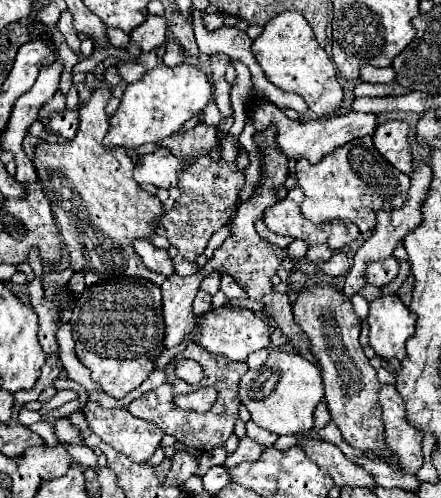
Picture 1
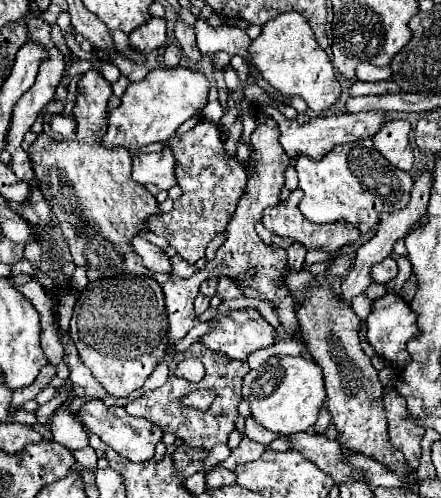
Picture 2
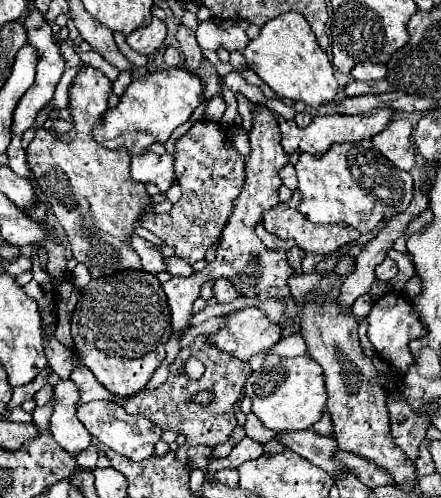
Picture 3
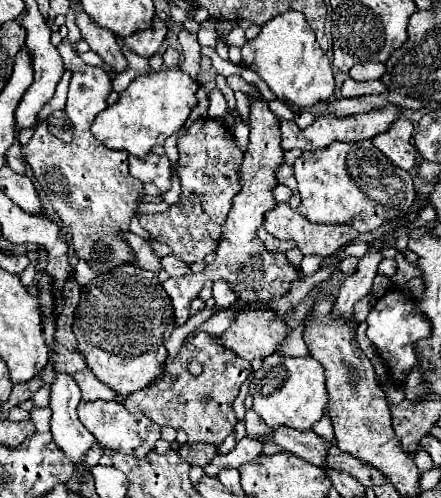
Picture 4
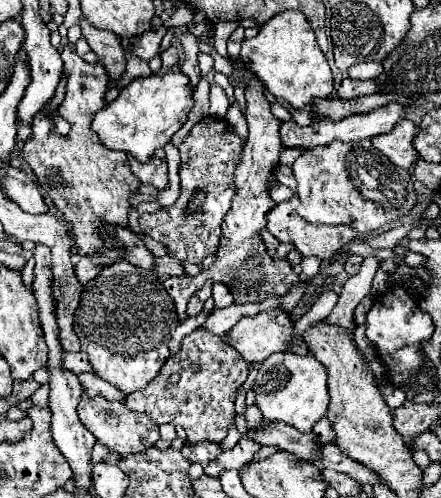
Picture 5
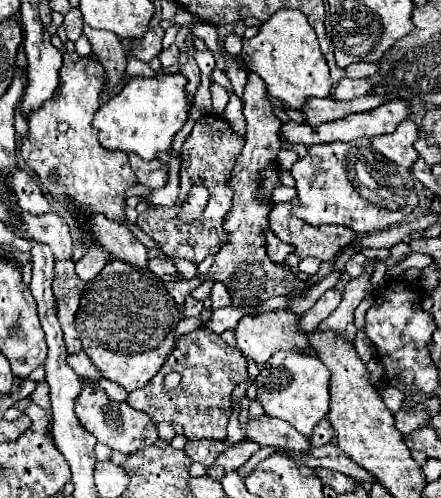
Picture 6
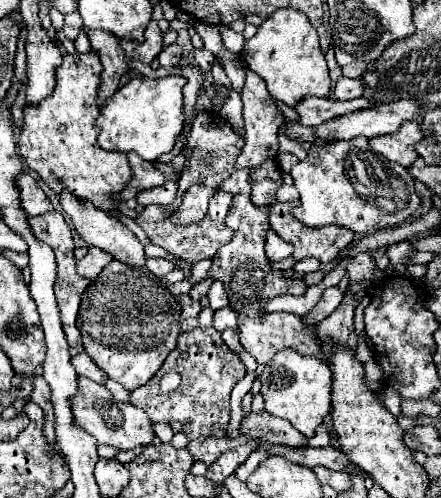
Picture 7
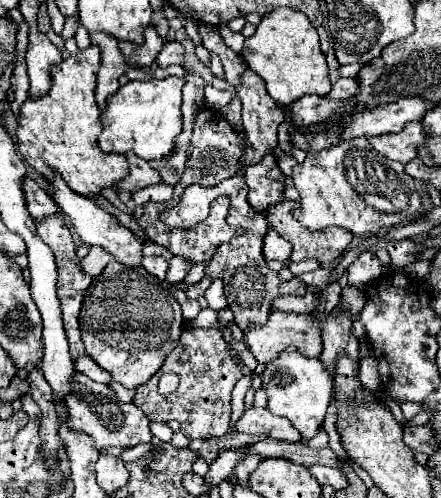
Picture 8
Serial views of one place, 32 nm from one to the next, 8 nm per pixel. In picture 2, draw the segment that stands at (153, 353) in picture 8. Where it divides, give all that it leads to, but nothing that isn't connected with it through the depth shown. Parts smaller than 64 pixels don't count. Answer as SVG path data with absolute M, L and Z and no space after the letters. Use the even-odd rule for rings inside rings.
M116 276L90 282L80 294L70 320L70 336L78 348L80 360L90 368L104 390L116 398L124 398L140 390L154 368L164 360L168 344L168 314L164 310L164 292L150 276Z

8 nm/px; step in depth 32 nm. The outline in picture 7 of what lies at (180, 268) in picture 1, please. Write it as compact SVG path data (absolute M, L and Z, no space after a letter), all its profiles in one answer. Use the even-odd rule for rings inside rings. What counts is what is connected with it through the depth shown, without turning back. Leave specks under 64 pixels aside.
M146 258L146 268L156 274L158 278L164 278L170 270L172 270L172 262L170 260L164 260L164 258Z

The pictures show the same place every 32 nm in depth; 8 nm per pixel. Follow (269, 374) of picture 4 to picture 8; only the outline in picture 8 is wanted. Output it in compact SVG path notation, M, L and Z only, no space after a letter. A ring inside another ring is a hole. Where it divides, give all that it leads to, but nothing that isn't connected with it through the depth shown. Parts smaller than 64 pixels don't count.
M288 348L280 354L278 360L264 368L262 380L268 390L268 410L276 416L288 418L292 426L302 434L302 438L310 440L316 436L316 432L322 428L334 384L324 364L318 358L306 358L296 348Z

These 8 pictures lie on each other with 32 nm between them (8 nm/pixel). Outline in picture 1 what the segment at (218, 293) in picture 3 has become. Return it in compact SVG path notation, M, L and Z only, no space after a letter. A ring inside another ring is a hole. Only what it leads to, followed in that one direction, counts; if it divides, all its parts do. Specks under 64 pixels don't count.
M222 274L222 278L220 278L220 292L224 292L224 296L228 300L232 300L232 298L246 298L246 292L228 274Z

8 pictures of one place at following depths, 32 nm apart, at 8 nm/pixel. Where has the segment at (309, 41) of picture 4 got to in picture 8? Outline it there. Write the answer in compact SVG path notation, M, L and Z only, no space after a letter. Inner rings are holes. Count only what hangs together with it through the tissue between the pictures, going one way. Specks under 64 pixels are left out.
M276 8L268 12L268 16L264 16L256 26L254 36L244 40L240 56L248 68L252 68L264 80L268 96L282 106L288 106L306 94L326 96L330 92L332 82L328 78L328 66L318 44L318 34L298 10Z

